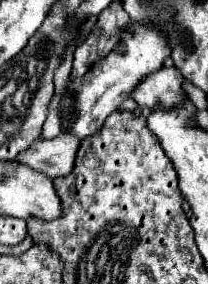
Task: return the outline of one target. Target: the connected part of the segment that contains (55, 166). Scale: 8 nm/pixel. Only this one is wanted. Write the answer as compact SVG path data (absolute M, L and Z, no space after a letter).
M63 132L53 140L39 138L29 150L19 154L19 162L31 166L33 170L49 178L67 176L73 170L79 144L81 140L73 138L71 134L63 134Z

